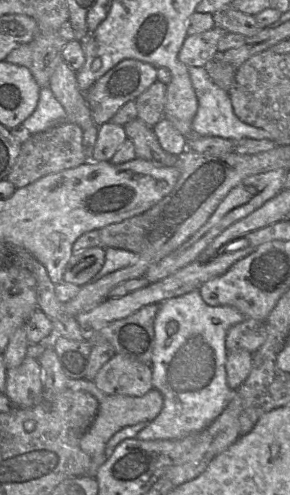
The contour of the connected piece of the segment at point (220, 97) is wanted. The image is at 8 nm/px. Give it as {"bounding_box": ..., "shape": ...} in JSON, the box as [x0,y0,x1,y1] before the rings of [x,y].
{"bounding_box":[188,66,270,140],"shape":[[[189,66],[188,71],[198,99],[198,110],[192,124],[193,135],[220,137],[229,140],[270,138],[267,131],[249,125],[235,115],[229,94],[212,81],[205,67]]]}

